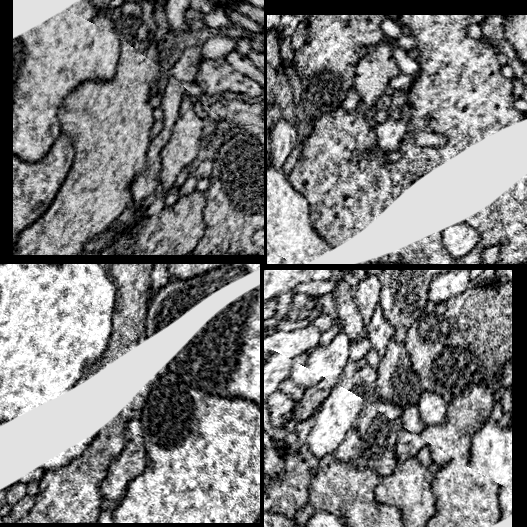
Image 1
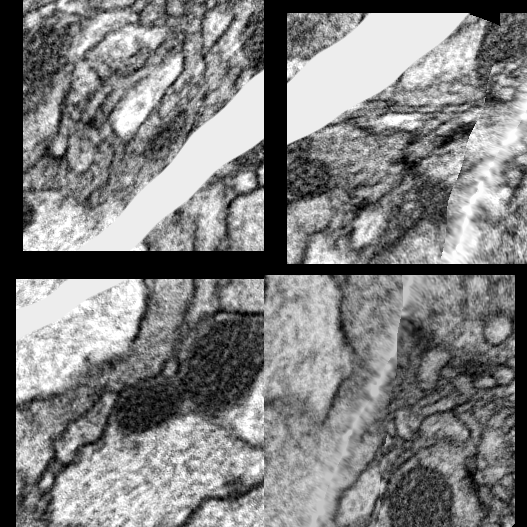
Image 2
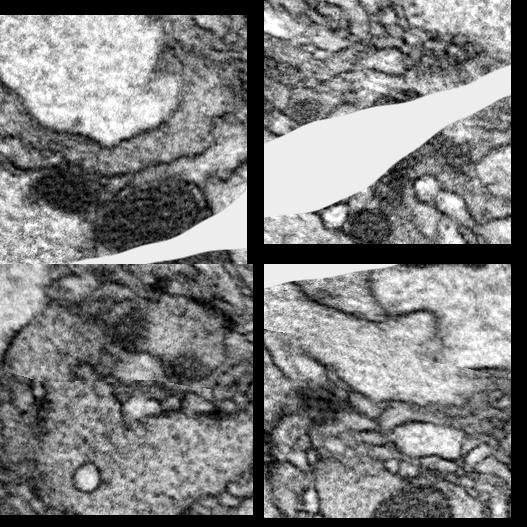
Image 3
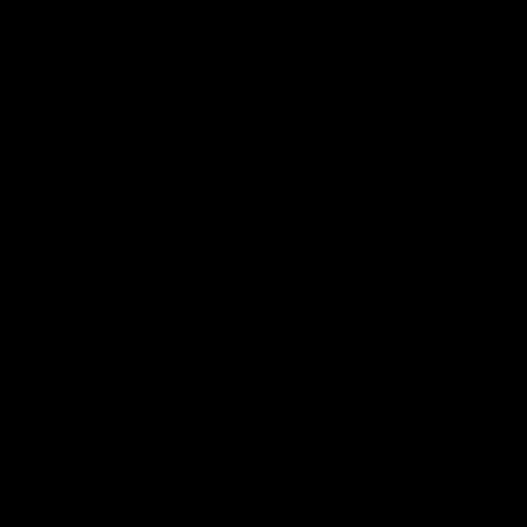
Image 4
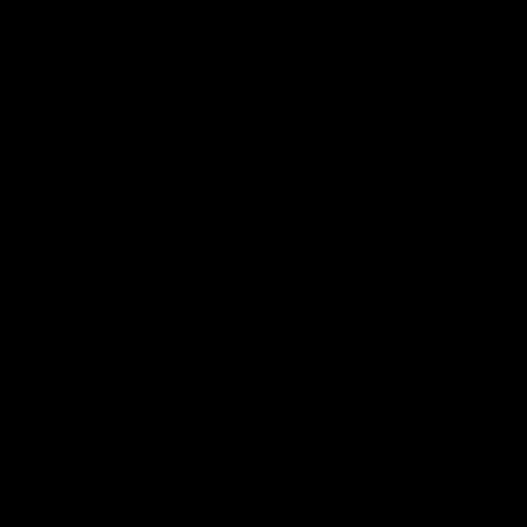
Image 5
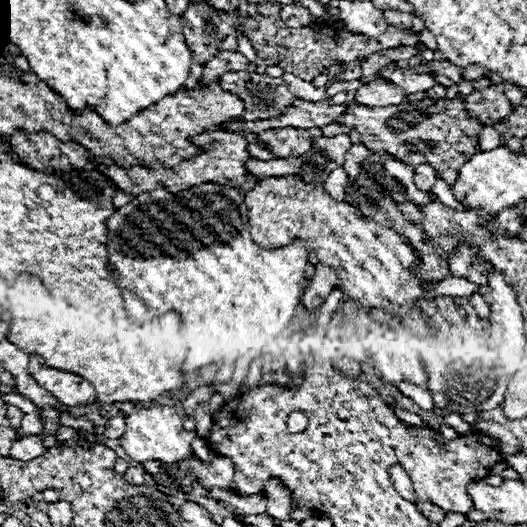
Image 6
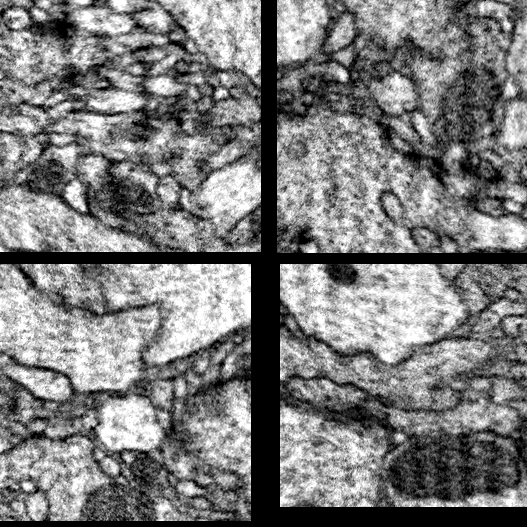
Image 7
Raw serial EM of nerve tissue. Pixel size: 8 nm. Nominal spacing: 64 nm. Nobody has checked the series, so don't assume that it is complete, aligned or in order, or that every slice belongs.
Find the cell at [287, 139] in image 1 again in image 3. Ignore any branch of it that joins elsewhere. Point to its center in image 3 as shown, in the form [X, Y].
[75, 288]

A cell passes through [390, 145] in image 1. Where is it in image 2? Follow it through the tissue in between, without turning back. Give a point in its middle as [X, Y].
[494, 198]

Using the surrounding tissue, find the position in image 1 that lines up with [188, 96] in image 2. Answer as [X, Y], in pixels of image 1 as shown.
[361, 378]

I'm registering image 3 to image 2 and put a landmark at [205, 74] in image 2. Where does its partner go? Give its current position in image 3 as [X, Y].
[341, 73]

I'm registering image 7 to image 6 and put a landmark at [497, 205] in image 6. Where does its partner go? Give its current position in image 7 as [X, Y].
[241, 209]

